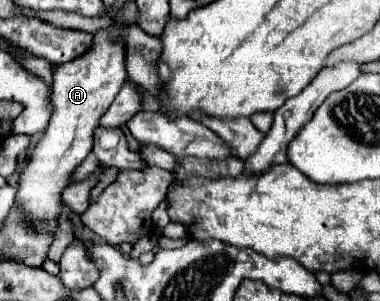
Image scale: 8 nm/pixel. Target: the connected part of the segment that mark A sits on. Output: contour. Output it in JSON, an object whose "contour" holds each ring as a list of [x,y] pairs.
{"contour":[[[100,31],[94,39],[94,47],[80,55],[78,59],[70,63],[62,63],[54,67],[54,85],[52,85],[52,117],[50,123],[44,131],[44,137],[38,141],[38,145],[28,153],[26,165],[20,173],[18,181],[18,203],[22,203],[22,211],[26,215],[36,217],[36,219],[56,219],[62,213],[64,201],[62,201],[62,191],[72,183],[72,175],[76,167],[86,159],[86,155],[92,151],[94,143],[94,131],[100,127],[102,115],[108,111],[110,103],[118,95],[120,87],[128,79],[126,67],[124,67],[124,51],[120,43],[112,43],[106,37],[106,31]]]}

